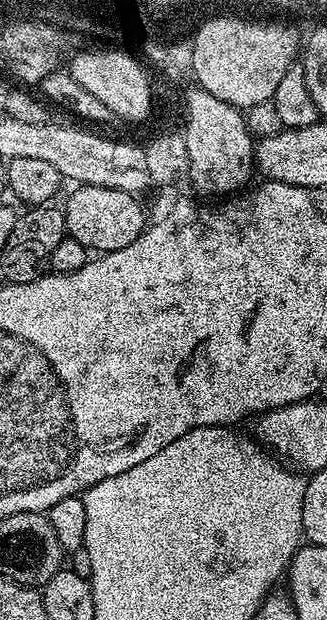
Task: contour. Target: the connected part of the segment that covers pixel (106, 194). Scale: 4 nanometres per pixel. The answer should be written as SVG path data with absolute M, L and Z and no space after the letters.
M77 185L72 188L69 200L63 203L67 235L93 253L124 249L135 237L145 231L147 218L136 194L131 191L107 189L99 185Z

